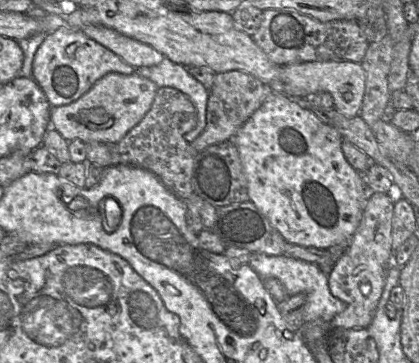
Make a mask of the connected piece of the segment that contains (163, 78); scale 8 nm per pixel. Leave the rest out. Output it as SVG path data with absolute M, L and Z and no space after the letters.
M164 57L157 65L135 69L136 73L150 79L158 88L176 88L191 100L197 110L197 125L185 134L185 139L189 143L195 140L203 132L207 123L209 91L204 85L193 77L184 66L167 57Z

